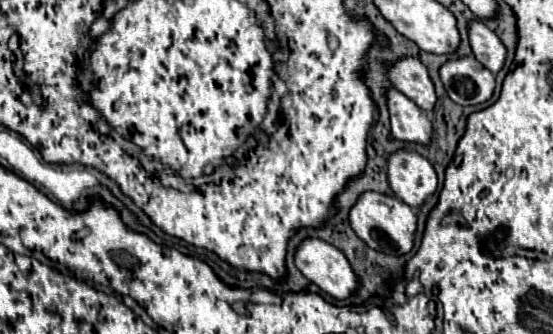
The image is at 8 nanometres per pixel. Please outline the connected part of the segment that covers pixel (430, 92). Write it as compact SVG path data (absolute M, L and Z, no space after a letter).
M404 58L390 68L392 84L410 100L414 100L422 110L432 112L436 106L436 90L428 76L428 70L418 58Z

